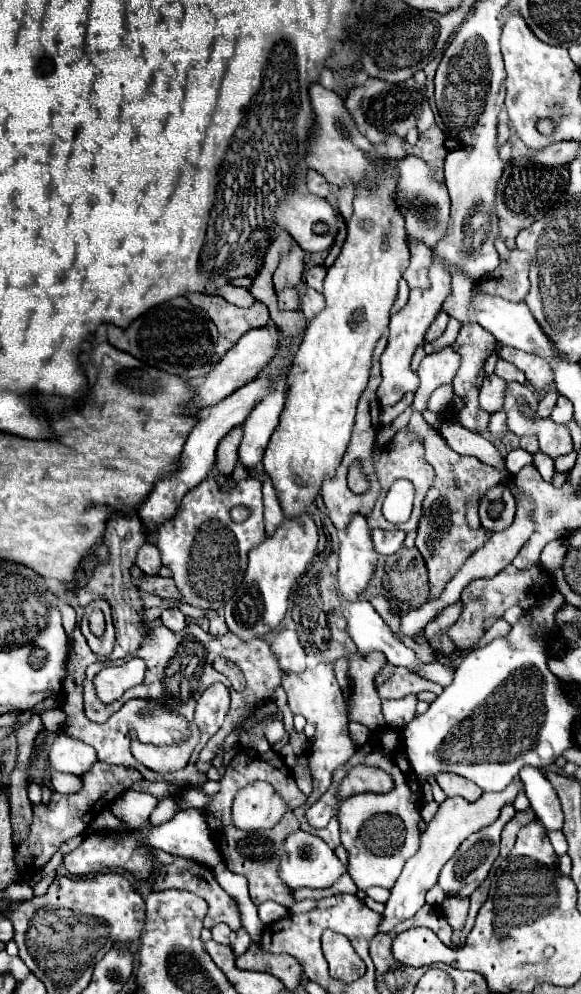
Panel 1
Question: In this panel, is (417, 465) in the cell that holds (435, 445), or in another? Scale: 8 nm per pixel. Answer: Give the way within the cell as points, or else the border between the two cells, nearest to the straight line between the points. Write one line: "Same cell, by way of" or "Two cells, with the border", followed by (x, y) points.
Two cells, with the border (425, 449), (425, 458)

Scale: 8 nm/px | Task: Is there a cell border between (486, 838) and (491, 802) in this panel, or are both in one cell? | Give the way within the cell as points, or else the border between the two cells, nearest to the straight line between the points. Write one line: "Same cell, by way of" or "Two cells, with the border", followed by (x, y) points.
Two cells, with the border (437, 883), (442, 867), (454, 856), (454, 853), (457, 853), (458, 847), (472, 833), (477, 833), (480, 829), (494, 823), (504, 805), (512, 805)

